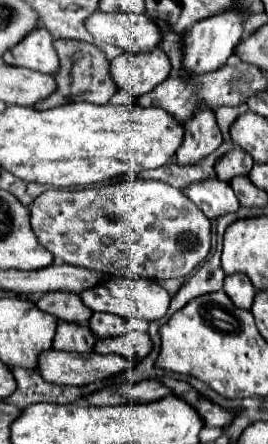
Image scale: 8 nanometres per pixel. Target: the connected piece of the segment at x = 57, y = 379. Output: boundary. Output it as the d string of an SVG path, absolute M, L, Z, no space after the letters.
M45 351L39 355L39 371L43 379L57 385L87 385L109 375L123 373L133 367L133 361L119 355L75 355L73 351Z

